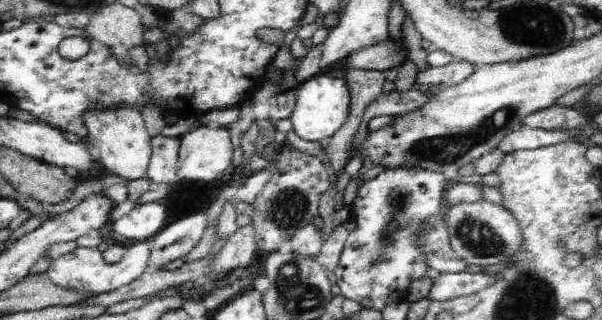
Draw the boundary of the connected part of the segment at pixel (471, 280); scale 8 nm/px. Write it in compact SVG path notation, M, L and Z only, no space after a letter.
M469 272L441 273L437 278L433 278L433 287L428 294L428 299L431 301L454 300L461 298L461 296L481 292L490 284L491 276L484 274L484 272L478 274L469 274Z

